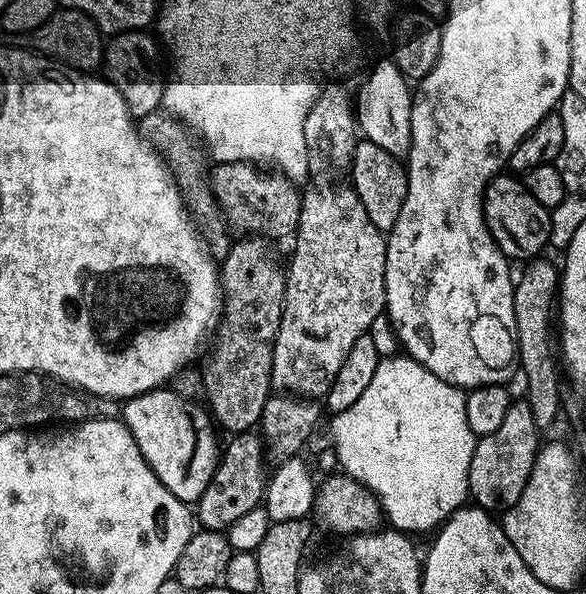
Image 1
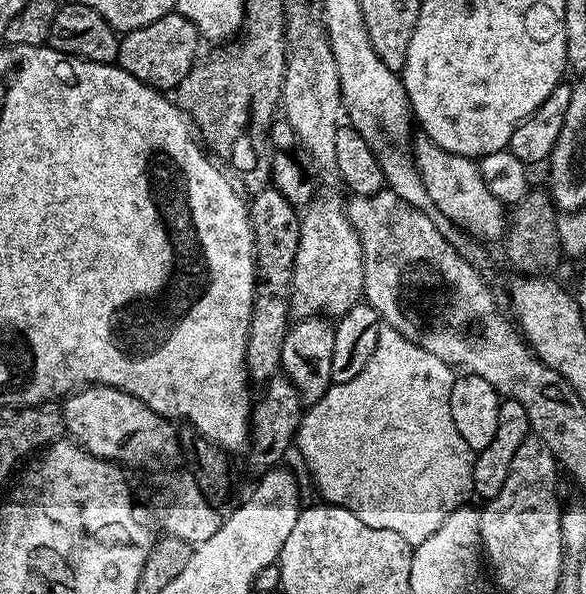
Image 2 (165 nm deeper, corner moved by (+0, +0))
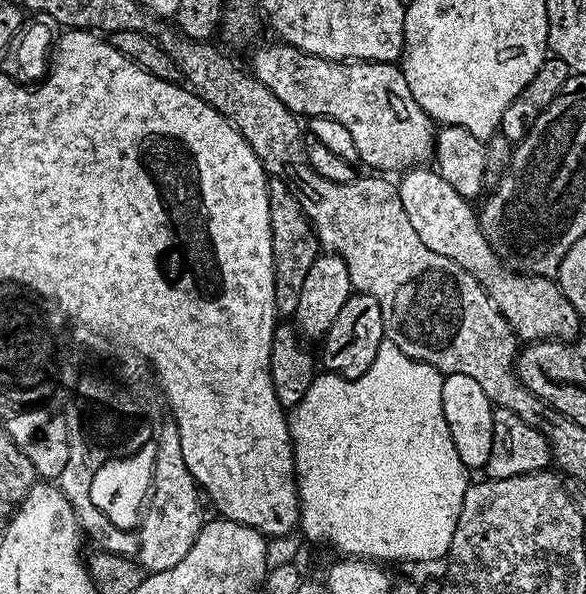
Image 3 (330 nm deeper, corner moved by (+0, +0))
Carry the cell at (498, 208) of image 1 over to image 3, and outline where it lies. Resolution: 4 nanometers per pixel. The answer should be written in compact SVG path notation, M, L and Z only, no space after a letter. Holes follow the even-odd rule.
M275 42L264 44L252 56L250 71L256 79L261 80L266 87L289 108L291 112L303 114L305 117L325 116L334 118L334 122L342 122L346 130L354 137L354 146L358 146L359 163L369 164L369 169L380 174L399 173L417 166L424 166L433 159L436 151L436 132L433 121L414 102L414 94L410 94L410 86L404 77L403 67L395 63L375 64L369 60L345 62L343 60L327 60L317 56L309 56L293 44Z

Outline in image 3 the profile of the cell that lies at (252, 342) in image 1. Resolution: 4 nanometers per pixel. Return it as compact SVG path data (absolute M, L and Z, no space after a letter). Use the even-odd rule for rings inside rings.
M279 178L269 179L268 201L270 202L270 230L272 231L272 253L274 254L274 302L276 315L280 318L295 317L302 285L310 266L322 249L316 238L316 231L302 210L296 193L291 186Z

